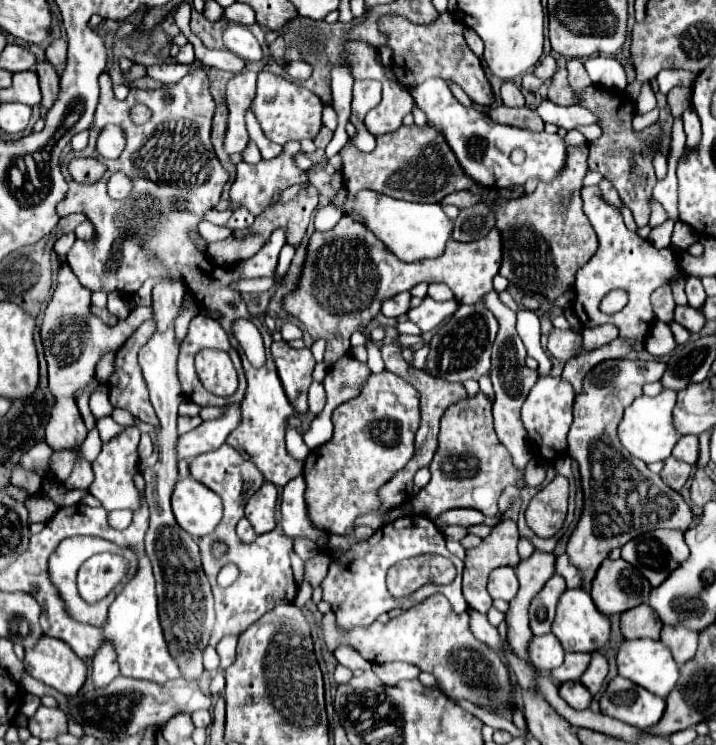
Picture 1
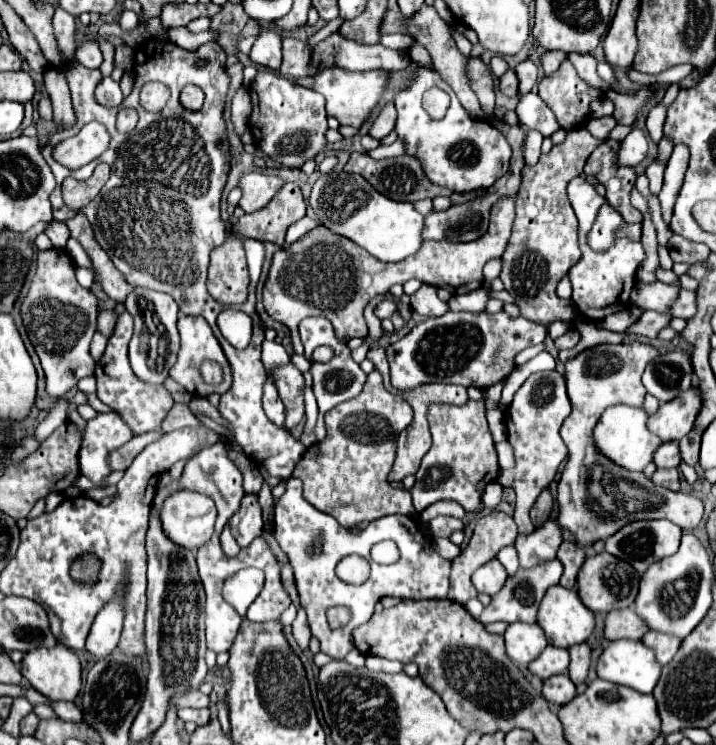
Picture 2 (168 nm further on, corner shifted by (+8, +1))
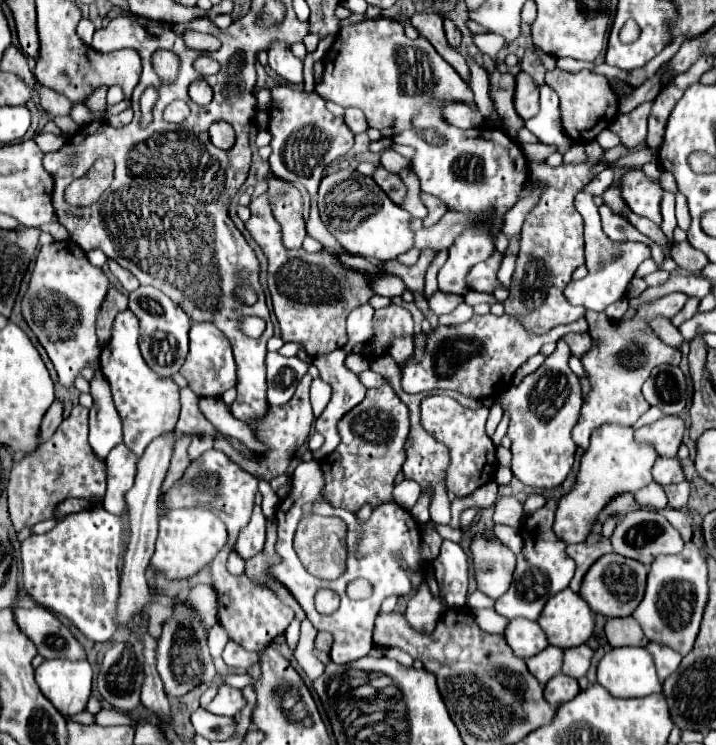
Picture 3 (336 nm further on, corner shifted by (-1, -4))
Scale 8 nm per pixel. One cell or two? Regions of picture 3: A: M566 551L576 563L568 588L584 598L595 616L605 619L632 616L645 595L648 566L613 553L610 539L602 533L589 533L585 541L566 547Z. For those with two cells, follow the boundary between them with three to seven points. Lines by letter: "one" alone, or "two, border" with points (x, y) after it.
A: two, border (612, 553), (604, 554), (588, 569), (582, 577), (578, 593)

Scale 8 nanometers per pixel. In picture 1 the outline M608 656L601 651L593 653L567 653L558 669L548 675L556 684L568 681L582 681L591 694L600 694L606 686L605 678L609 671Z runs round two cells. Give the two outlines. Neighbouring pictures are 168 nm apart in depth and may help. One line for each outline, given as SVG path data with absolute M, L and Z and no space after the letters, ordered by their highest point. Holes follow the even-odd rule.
M601 651L593 652L591 656L590 666L586 669L586 673L582 674L580 681L591 694L595 695L600 694L606 686L605 678L609 671L609 663L608 656L603 655Z
M567 653L558 669L551 670L548 675L556 684L568 681L580 681L582 674L590 666L591 653Z

